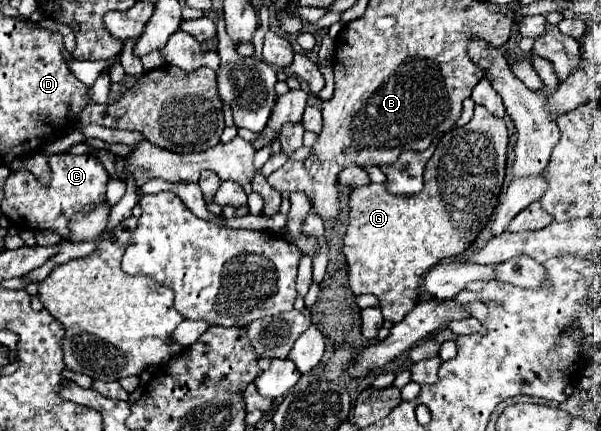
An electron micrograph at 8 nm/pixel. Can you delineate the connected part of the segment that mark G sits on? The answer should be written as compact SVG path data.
M477 104L475 114L469 124L453 128L447 132L431 160L425 166L425 186L419 194L413 196L395 196L387 192L387 182L367 184L351 192L349 202L349 228L345 236L345 258L349 266L349 288L355 294L375 294L379 298L381 312L385 320L403 320L407 312L417 302L417 290L423 282L423 276L431 266L439 264L443 258L461 254L487 224L501 184L505 178L505 160L507 160L507 126L503 118L493 116L485 106Z

